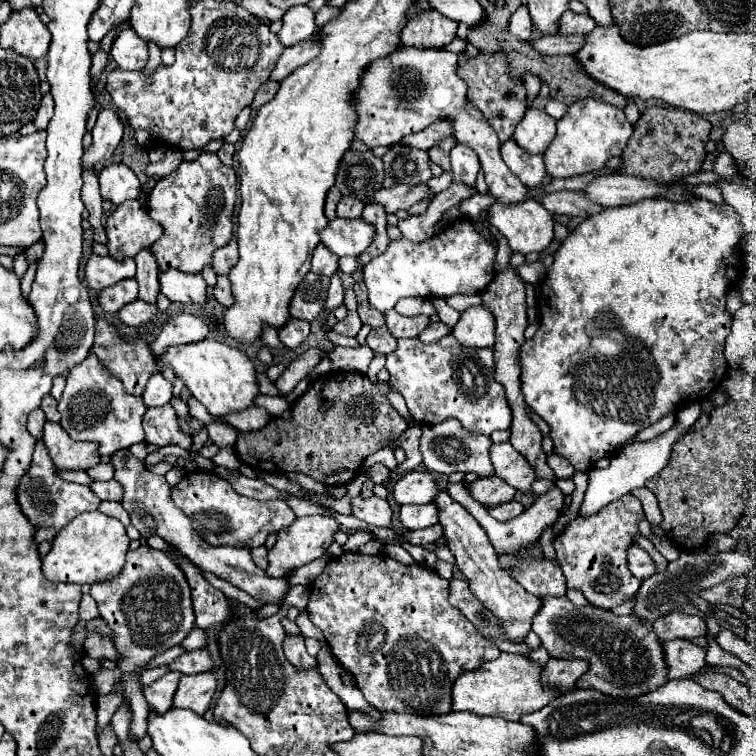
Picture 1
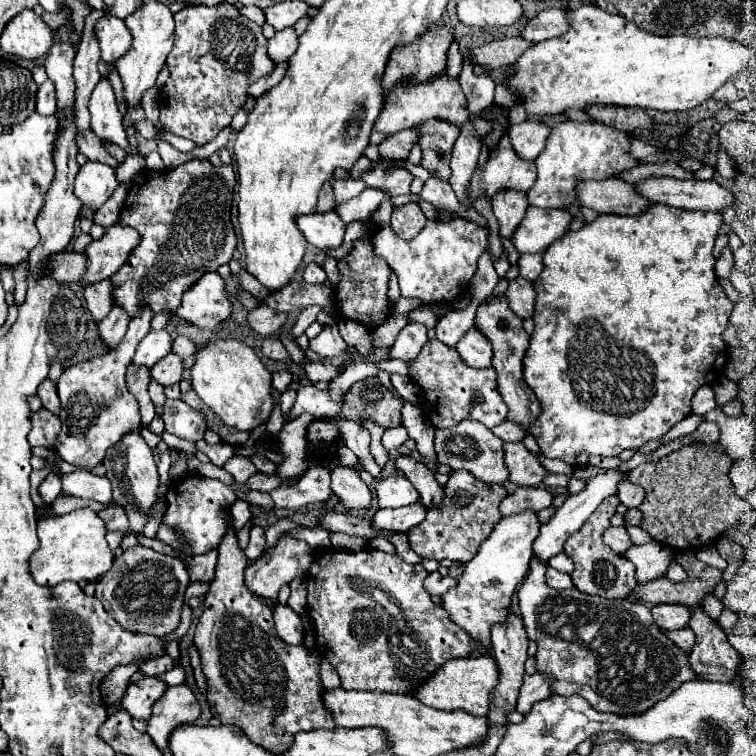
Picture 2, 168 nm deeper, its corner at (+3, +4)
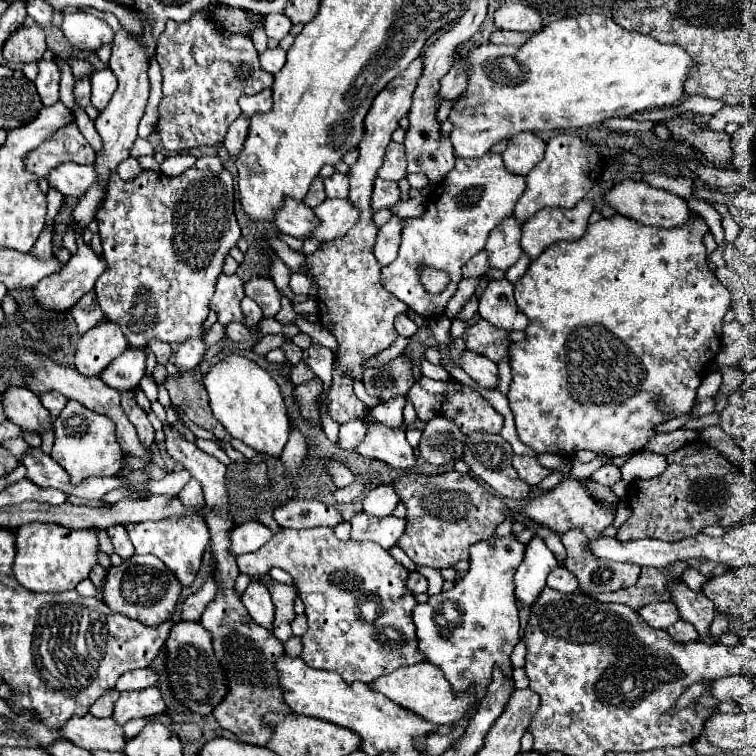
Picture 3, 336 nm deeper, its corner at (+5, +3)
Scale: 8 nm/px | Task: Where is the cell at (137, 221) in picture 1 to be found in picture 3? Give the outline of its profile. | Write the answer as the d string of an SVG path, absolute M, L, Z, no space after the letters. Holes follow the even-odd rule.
M74 226L74 231L78 251L70 257L70 261L64 265L64 269L60 273L54 273L52 277L42 279L40 285L36 285L36 289L34 289L36 301L42 307L46 307L46 309L58 309L58 311L70 309L84 293L88 293L88 291L94 289L96 279L108 269L108 263L104 261L104 255L98 255L90 245L84 243L83 234L78 230L77 226Z

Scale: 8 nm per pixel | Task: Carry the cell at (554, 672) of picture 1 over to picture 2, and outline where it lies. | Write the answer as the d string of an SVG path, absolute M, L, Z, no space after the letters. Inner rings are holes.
M538 672L532 676L526 676L526 680L522 684L522 696L518 696L516 710L520 714L528 714L536 702L546 700L550 696L552 696L550 680L546 680L546 676L538 676Z

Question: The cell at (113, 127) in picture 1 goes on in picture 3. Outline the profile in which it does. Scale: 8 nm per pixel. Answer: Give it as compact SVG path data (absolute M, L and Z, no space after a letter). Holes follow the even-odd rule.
M102 69L102 71L94 71L92 77L92 105L98 109L98 111L104 111L108 101L112 99L114 91L116 91L116 77L110 69Z

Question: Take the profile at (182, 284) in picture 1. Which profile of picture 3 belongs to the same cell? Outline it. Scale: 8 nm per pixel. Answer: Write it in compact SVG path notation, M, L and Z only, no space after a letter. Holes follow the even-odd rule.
M220 275L216 281L214 297L210 299L210 309L218 315L218 323L222 327L228 327L230 323L244 321L244 313L240 307L245 296L244 283L238 275Z

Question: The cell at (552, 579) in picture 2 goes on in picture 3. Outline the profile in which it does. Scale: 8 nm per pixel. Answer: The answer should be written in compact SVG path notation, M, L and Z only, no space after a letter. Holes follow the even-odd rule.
M558 565L548 575L548 587L556 589L560 593L574 593L578 589L578 581L576 581L576 577L564 565Z

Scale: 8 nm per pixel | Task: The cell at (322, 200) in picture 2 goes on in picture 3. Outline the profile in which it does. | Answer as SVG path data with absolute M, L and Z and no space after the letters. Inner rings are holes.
M316 177L316 181L310 185L308 195L304 197L304 205L308 205L308 207L314 209L314 207L320 205L324 199L326 199L326 193L324 193L324 179L322 179L322 177Z

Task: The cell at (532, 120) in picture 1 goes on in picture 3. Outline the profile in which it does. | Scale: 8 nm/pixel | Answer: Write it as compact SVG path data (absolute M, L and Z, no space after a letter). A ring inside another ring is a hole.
M516 133L510 139L508 149L502 153L508 171L516 175L528 175L530 169L542 159L546 143L534 133Z

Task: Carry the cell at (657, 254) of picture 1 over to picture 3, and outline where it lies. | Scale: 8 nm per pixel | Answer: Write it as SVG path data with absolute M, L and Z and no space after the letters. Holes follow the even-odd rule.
M616 215L610 219L600 219L594 225L588 225L586 233L576 241L558 241L552 243L538 259L530 263L526 275L514 285L514 297L518 307L528 315L530 325L526 327L526 339L522 343L514 343L510 347L510 369L512 369L512 383L508 391L510 409L516 419L516 431L520 441L534 449L536 453L558 453L572 457L580 449L594 451L596 455L606 455L606 459L632 455L644 449L644 445L656 435L656 427L674 419L684 417L692 411L696 403L696 389L702 381L702 375L708 373L712 367L714 357L720 353L720 337L722 337L722 317L730 309L732 295L716 277L708 271L708 253L704 247L704 235L708 233L708 225L704 217L696 215L690 217L684 225L664 229L664 227L650 227L636 223L628 217Z

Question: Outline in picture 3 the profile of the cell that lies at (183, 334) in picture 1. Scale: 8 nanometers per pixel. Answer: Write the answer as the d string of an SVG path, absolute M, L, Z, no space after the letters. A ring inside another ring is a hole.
M140 347L126 349L120 357L116 357L116 361L112 361L112 365L104 369L104 373L100 373L100 379L116 391L136 389L140 379L144 377L146 359L148 359L146 349Z

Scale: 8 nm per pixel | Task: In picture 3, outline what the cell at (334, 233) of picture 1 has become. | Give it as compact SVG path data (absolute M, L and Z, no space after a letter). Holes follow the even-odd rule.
M286 199L286 205L280 209L280 213L276 213L274 223L282 233L296 237L300 241L306 241L308 237L312 237L312 231L316 229L320 219L314 215L310 207L298 201Z

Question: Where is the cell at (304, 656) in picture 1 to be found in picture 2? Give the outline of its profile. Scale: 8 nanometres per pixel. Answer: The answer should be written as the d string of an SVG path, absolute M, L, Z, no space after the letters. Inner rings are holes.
M276 604L274 606L274 626L278 636L286 644L302 644L304 640L304 628L300 616L286 604Z

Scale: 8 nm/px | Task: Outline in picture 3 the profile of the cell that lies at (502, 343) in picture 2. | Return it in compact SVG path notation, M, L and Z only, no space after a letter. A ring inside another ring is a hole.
M478 319L474 325L466 329L466 347L470 351L476 351L480 355L486 355L488 359L494 359L496 363L508 359L508 349L512 345L510 331L496 329L490 321Z

